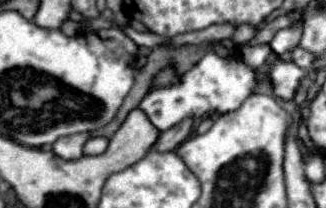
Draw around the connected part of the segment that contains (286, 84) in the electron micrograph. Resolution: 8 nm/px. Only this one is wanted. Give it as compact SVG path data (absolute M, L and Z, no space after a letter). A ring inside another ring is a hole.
M279 57L269 69L269 79L273 83L275 95L281 99L293 99L303 75L305 71L301 67L297 67L293 61L283 61Z

